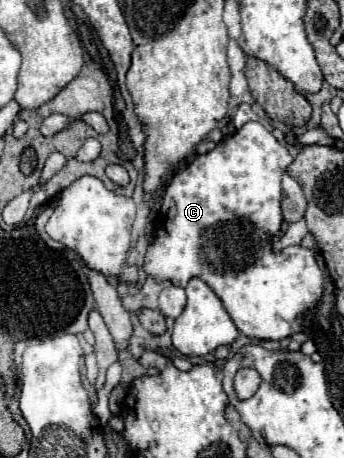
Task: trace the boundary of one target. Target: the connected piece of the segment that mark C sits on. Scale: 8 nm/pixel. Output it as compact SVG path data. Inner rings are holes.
M248 122L248 124L244 124L244 128L240 128L236 134L220 140L212 152L208 152L204 156L196 156L184 170L176 172L176 176L172 178L172 182L164 190L162 208L160 208L160 214L156 218L156 238L150 244L148 254L146 254L146 260L144 260L146 274L152 276L156 282L170 280L172 284L182 286L182 288L188 284L188 280L192 276L200 276L218 294L218 298L222 300L226 312L234 320L236 328L244 336L248 336L248 338L256 338L256 340L284 340L284 338L300 332L304 310L308 306L314 306L318 302L318 298L322 296L322 272L320 272L320 268L316 264L314 254L310 250L306 250L306 248L286 248L280 254L272 252L272 236L278 232L278 226L282 224L282 172L292 162L294 162L294 158L290 156L290 152L286 150L286 146L282 146L260 122Z

